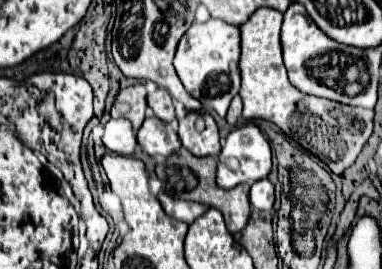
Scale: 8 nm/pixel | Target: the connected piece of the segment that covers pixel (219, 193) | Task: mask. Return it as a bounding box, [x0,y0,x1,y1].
[157,148,251,234]

